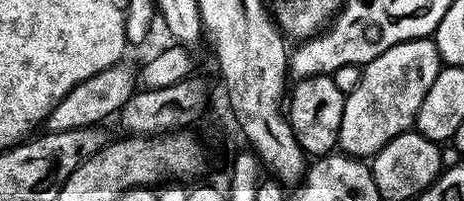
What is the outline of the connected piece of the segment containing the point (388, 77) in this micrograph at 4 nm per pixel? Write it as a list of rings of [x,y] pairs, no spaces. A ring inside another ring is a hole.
[[[433,39],[402,41],[384,51],[374,61],[370,61],[361,69],[359,84],[354,90],[346,93],[344,102],[344,118],[340,118],[338,131],[338,148],[347,156],[372,158],[385,144],[392,142],[401,132],[414,128],[414,119],[420,110],[420,102],[424,102],[424,94],[432,90],[432,82],[436,82],[436,74],[444,67],[438,47]]]

